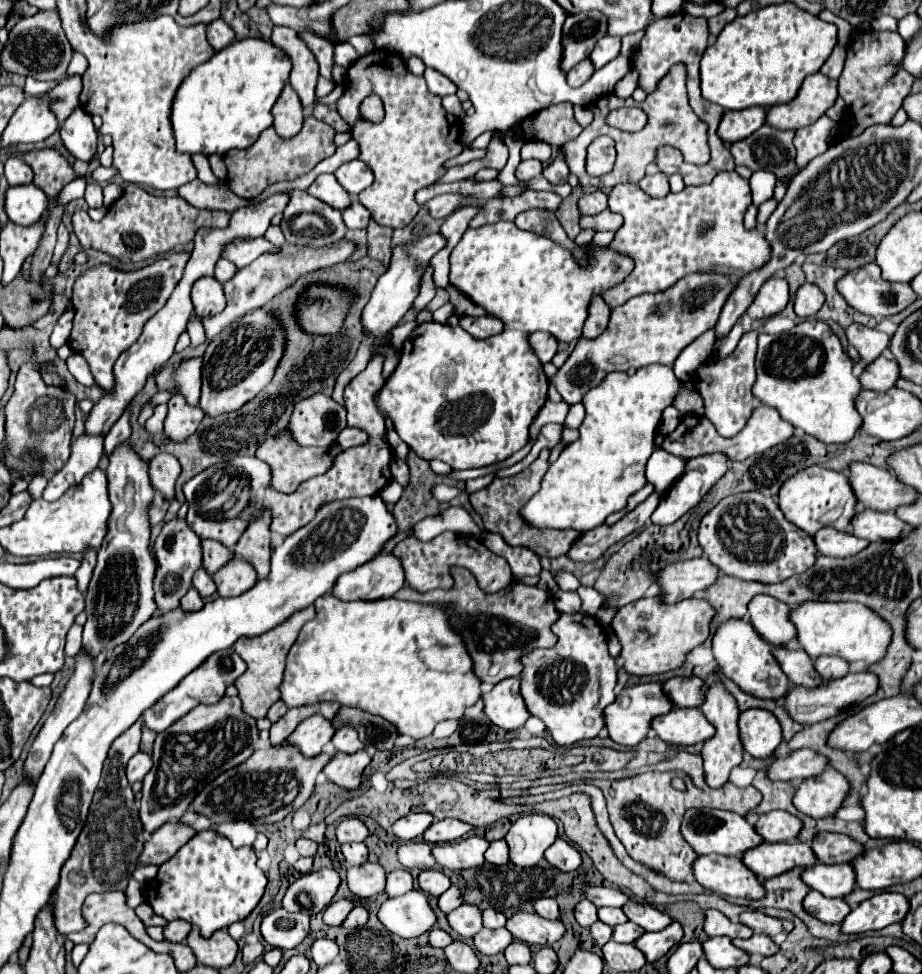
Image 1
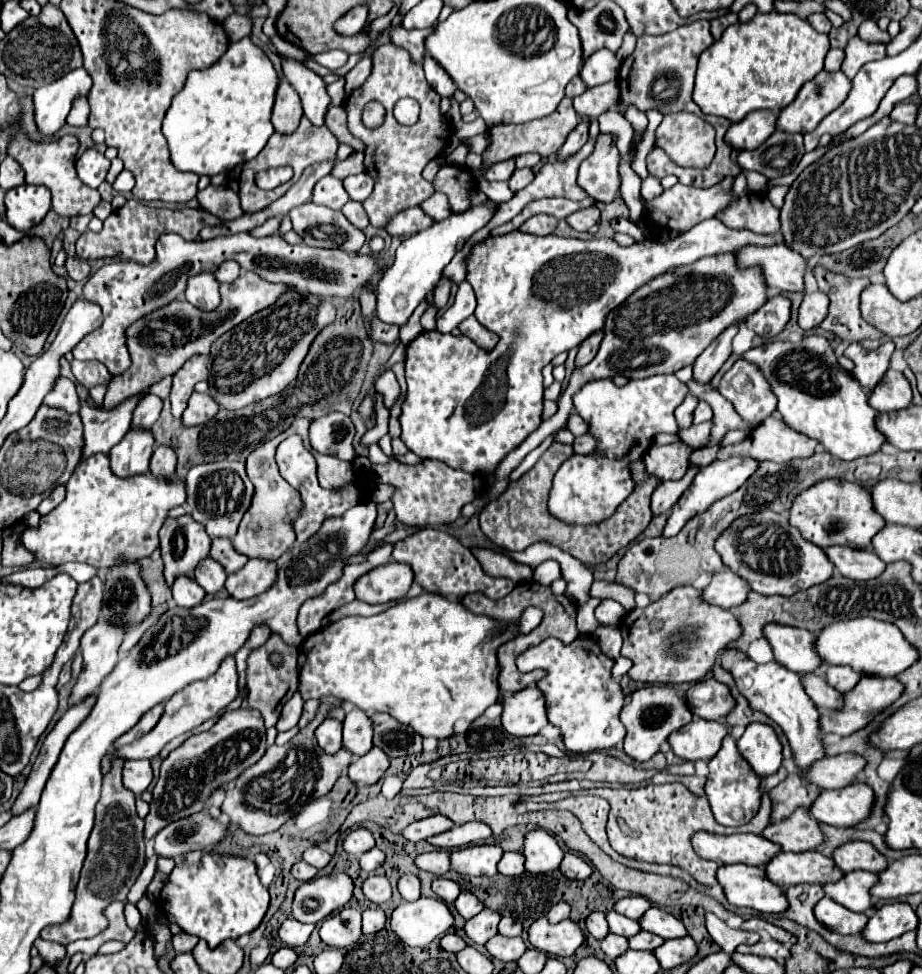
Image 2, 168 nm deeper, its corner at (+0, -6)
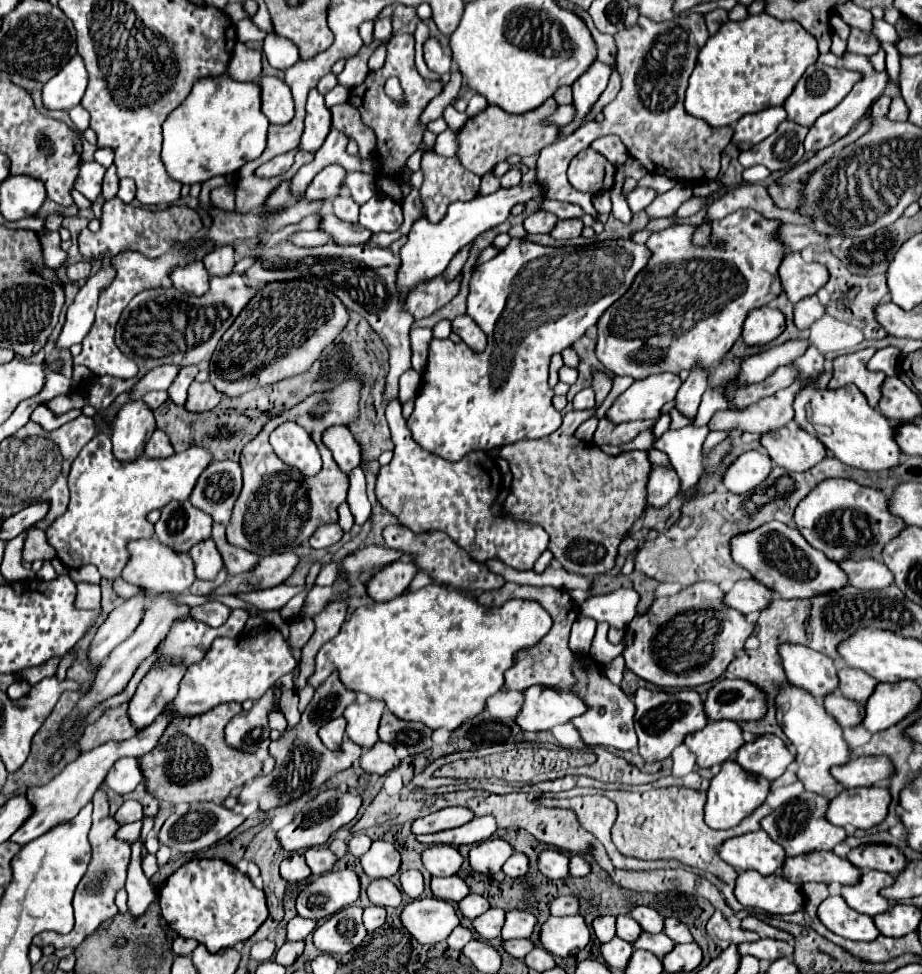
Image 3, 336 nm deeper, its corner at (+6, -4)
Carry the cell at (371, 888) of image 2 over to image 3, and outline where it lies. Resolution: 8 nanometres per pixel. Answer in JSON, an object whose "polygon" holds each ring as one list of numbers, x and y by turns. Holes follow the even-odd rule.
{"polygon":[[373,880,367,888,367,896,375,906,397,908,403,900,401,890,391,880]]}

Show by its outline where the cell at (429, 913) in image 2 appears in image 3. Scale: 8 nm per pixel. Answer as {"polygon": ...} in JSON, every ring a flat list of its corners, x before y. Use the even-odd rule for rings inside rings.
{"polygon":[[421,898,409,902,401,912,401,922,411,936,421,944,445,942,447,936,459,926,455,908,439,898]]}

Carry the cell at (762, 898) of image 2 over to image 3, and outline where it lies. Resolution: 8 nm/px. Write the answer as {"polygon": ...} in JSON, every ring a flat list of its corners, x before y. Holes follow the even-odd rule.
{"polygon":[[747,870,737,878,735,896,743,906,771,914,793,914,805,908,801,886,785,880,781,874,761,876,759,872]]}

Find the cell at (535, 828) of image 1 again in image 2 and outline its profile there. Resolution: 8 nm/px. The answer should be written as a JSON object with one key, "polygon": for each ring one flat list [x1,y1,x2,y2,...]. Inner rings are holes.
{"polygon":[[543,828,529,830,523,838,523,856,525,856,525,870,543,874,559,868,563,860,563,850,559,848,553,834,547,834]]}

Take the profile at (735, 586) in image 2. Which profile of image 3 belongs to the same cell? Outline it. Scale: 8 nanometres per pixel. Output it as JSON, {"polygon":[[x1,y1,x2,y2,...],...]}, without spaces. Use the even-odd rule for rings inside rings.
{"polygon":[[751,578,751,580,739,580,731,590,727,590,725,602,743,614,751,614,767,608,771,604,771,598,773,590,769,590,759,580]]}

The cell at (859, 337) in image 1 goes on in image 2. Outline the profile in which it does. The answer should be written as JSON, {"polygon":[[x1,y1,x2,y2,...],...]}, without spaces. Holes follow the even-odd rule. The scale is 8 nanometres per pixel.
{"polygon":[[853,342,847,346,845,356,855,362,855,368,851,374,859,380,859,384,865,390,873,390,877,382,883,378,883,374,889,368,889,358,893,354,893,348,895,348,893,342,885,342,875,350,863,348,859,342]]}

